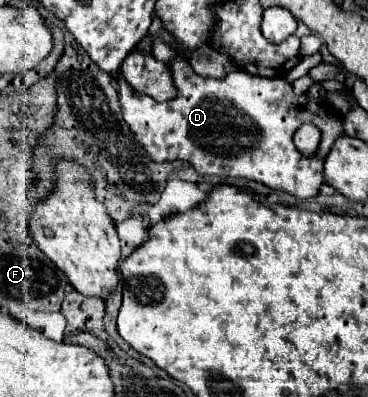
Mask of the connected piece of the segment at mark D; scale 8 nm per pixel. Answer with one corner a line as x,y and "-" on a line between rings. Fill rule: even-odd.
176,57
170,63
174,83
178,87
178,97
166,103
158,103
148,95
142,95
134,91
122,75
118,75
118,95
120,95
120,107
124,113
124,121
130,125
134,137
142,143
142,147
148,151
150,159
156,163
164,161
188,161
198,175
210,177
242,177
250,181
258,181
270,189
286,191
298,199
310,199
320,193
320,187
324,181
324,157
328,149
334,145
334,139
338,135
344,135
342,129
342,117
330,111
330,107
322,101
312,99
310,95
296,95
292,91
292,85
282,77
256,77
246,71
232,71
222,79
210,79
200,77
192,71
188,61
184,57
-
302,123
314,123
322,131
322,143
320,151
314,157
304,157
292,143
294,131

